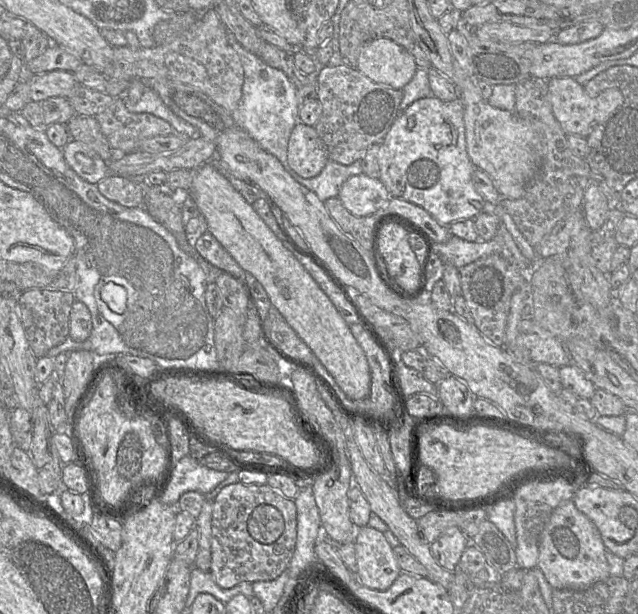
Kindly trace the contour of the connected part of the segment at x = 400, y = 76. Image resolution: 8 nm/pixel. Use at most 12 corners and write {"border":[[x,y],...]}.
{"border":[[388,38],[365,43],[355,68],[400,90],[418,69]]}

